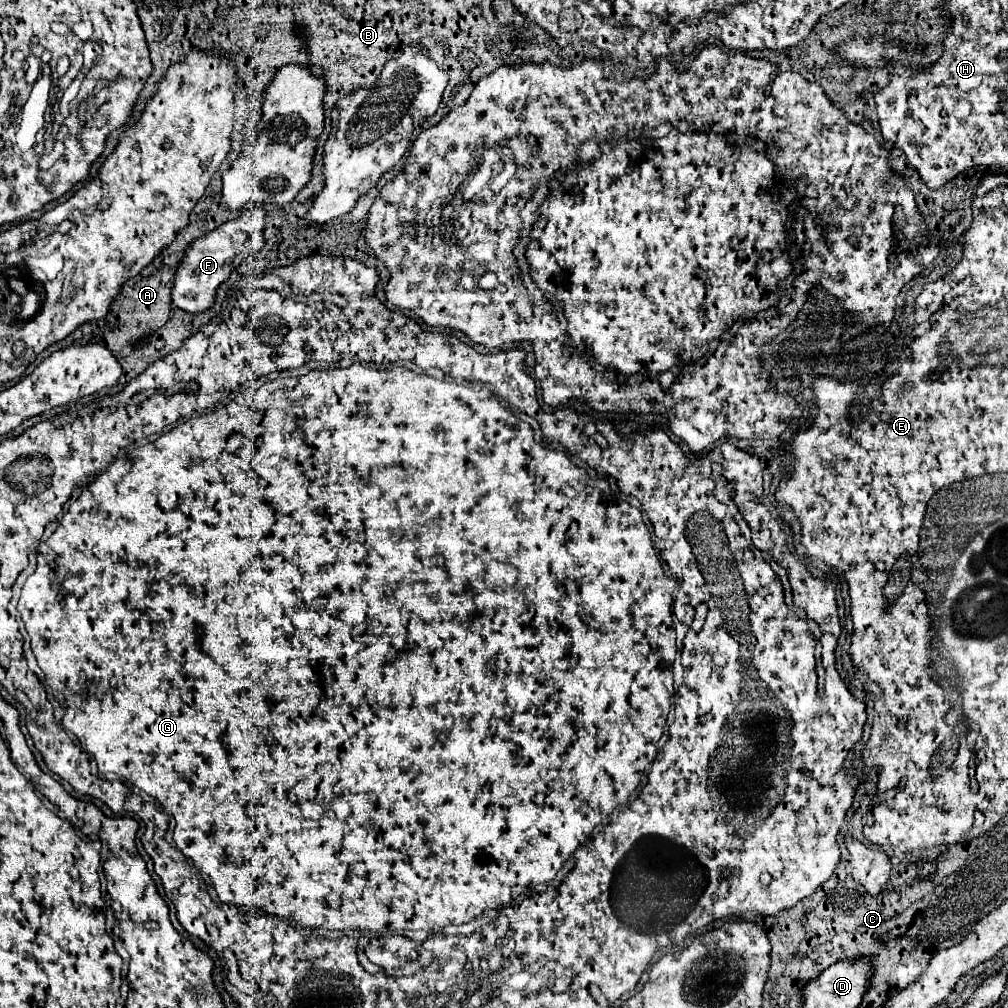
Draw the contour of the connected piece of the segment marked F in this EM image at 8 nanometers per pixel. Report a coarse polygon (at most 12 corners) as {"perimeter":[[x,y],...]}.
{"perimeter":[[250,207],[196,239],[172,303],[214,305],[216,289],[264,245],[264,209]]}

